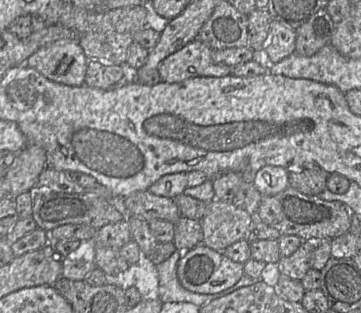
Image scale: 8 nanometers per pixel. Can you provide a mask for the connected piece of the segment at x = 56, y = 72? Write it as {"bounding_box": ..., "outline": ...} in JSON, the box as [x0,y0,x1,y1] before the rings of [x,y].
{"bounding_box":[25,39,89,86],"outline":[[[61,39],[41,47],[25,62],[47,79],[68,86],[84,84],[89,60],[76,39]]]}

